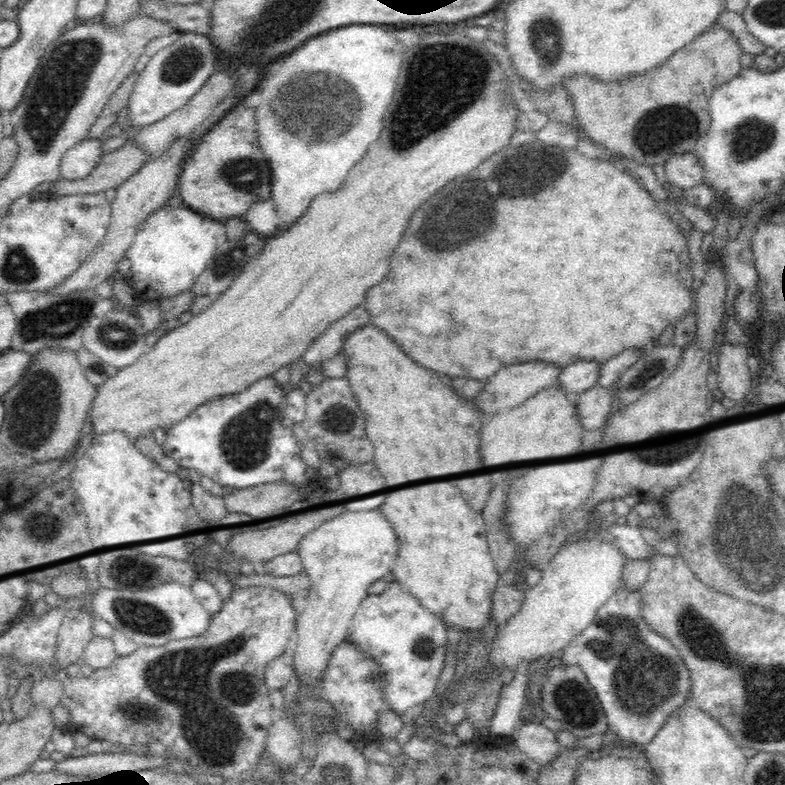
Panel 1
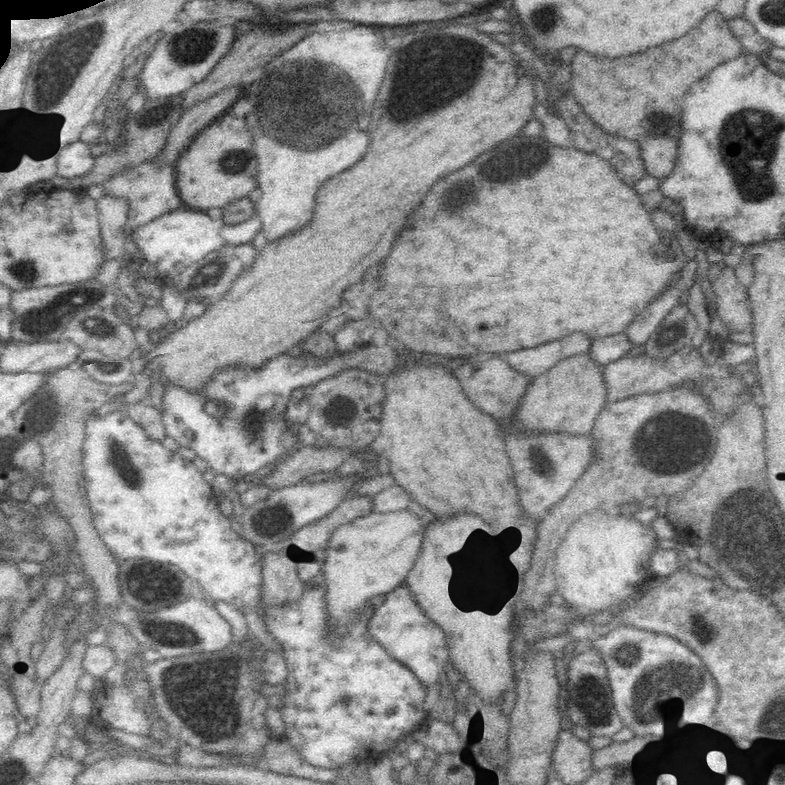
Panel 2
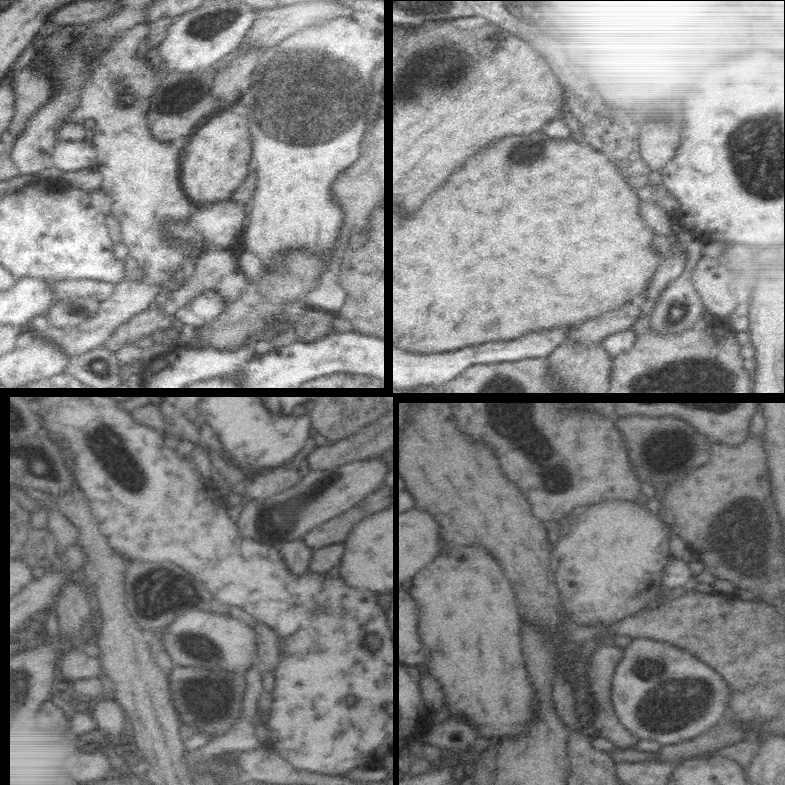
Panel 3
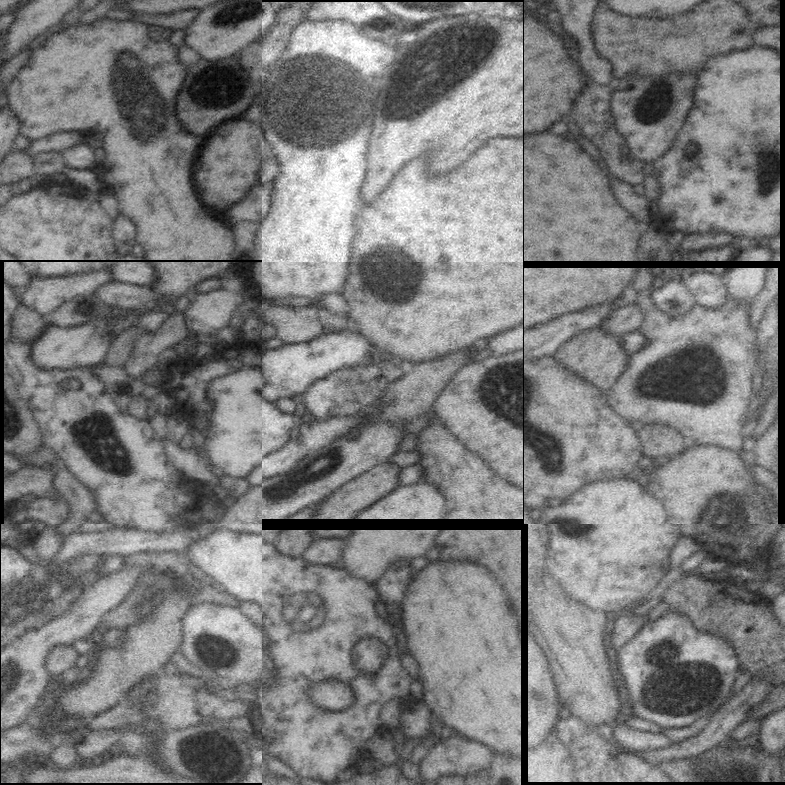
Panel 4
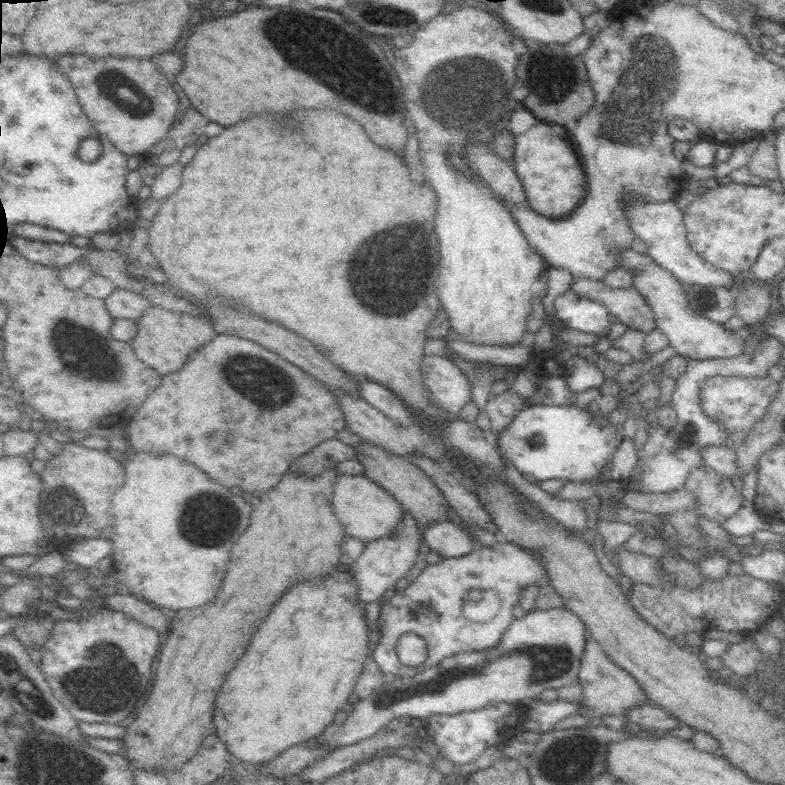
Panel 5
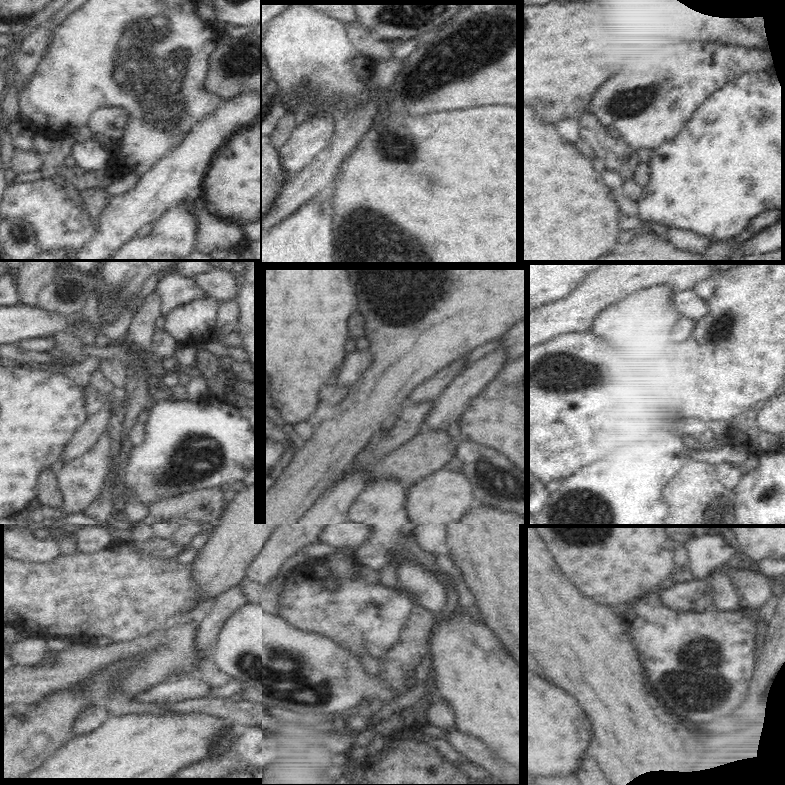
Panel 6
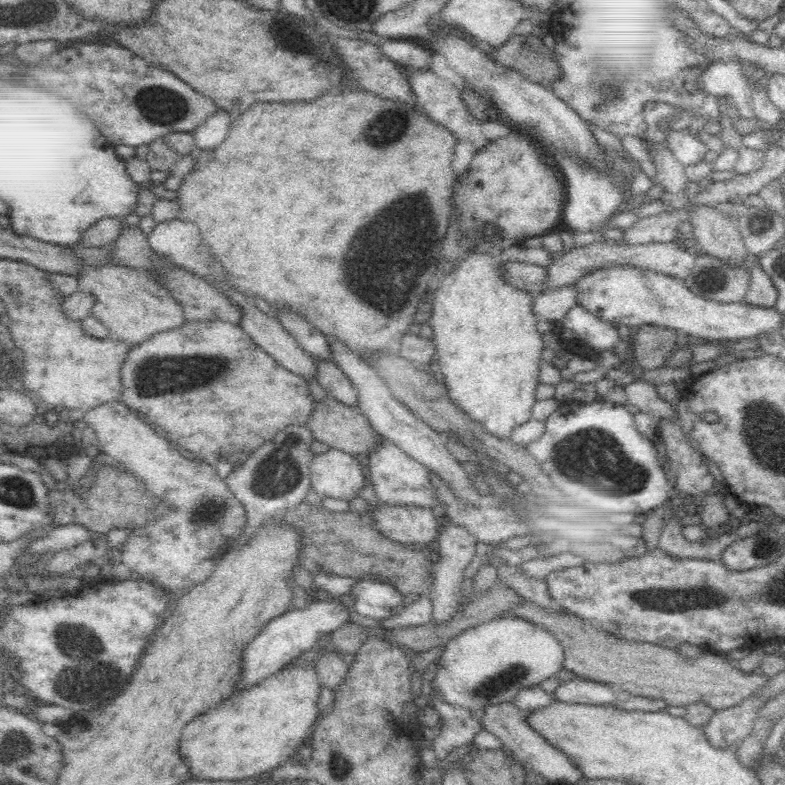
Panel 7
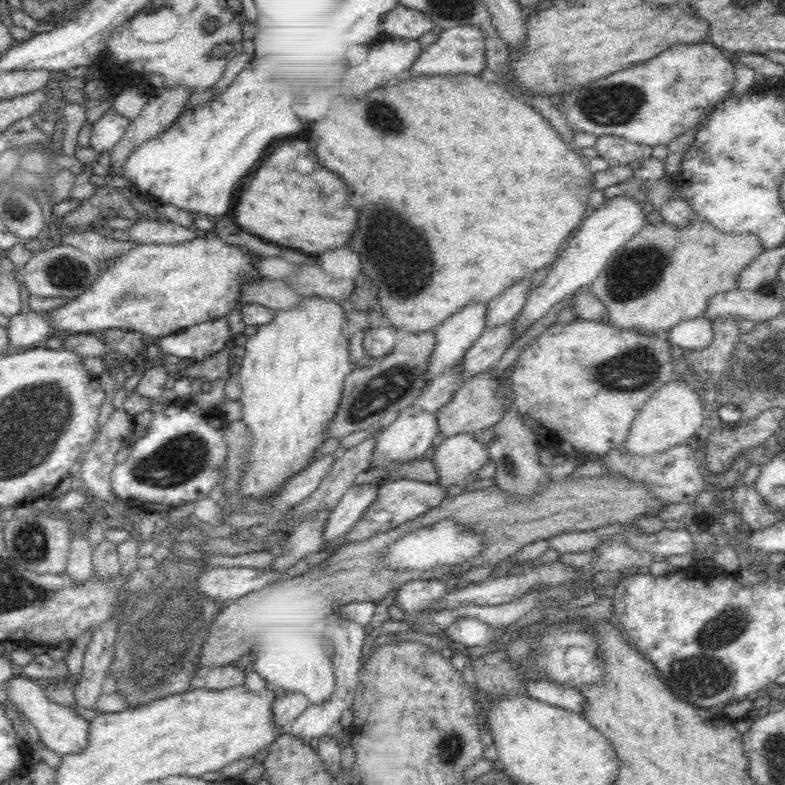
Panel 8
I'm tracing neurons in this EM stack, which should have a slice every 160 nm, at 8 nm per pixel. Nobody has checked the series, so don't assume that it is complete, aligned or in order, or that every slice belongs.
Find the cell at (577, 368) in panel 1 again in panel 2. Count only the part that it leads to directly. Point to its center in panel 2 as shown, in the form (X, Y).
(606, 351)

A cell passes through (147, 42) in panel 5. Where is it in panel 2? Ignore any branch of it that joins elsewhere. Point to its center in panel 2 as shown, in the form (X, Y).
(631, 96)

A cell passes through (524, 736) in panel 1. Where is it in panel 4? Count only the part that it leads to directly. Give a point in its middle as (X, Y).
(623, 777)

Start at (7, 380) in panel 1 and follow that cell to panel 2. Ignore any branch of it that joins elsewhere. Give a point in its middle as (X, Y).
(22, 358)

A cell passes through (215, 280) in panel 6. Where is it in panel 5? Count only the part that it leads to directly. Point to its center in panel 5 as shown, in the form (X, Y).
(626, 304)

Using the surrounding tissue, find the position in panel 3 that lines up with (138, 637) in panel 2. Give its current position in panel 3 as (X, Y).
(140, 642)

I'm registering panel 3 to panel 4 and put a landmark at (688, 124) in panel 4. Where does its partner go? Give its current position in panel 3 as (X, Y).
(692, 125)

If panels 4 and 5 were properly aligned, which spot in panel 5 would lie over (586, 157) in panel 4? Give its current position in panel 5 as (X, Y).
(193, 158)

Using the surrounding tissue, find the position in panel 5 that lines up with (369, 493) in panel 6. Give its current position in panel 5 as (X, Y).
(419, 486)

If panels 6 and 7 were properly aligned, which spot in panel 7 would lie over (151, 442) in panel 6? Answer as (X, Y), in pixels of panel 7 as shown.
(625, 442)

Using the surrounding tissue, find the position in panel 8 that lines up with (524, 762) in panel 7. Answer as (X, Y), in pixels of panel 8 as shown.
(260, 762)

